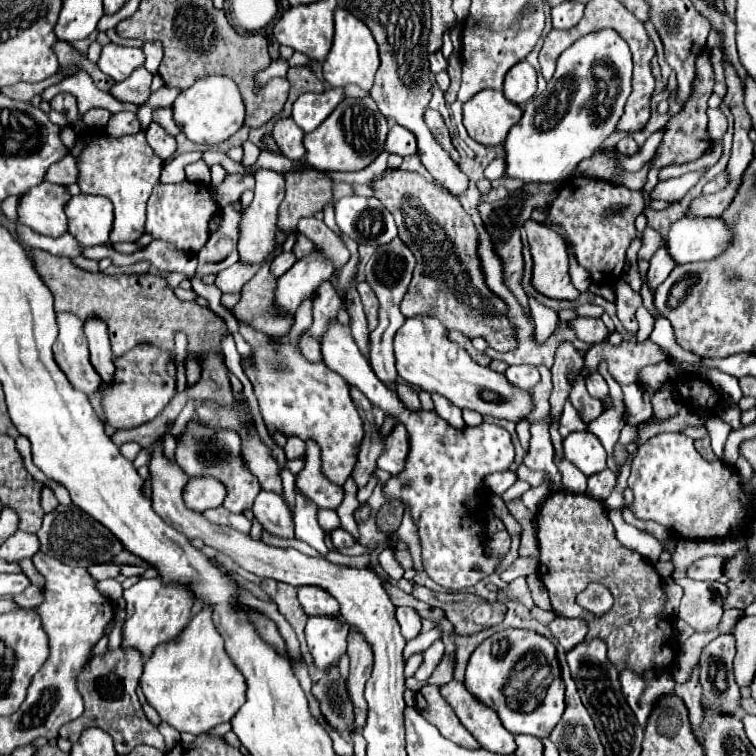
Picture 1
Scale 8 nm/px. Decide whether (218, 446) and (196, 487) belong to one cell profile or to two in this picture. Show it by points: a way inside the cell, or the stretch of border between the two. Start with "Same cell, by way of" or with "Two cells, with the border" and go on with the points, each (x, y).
Two cells, with the border (188, 477), (216, 478), (219, 482), (221, 482), (221, 484), (223, 484), (223, 486), (225, 486), (226, 496), (223, 505)

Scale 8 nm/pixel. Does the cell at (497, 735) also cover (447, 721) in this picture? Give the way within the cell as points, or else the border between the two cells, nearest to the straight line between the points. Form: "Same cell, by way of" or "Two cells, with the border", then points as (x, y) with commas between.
Two cells, with the border (440, 687), (443, 698), (455, 711), (458, 721), (461, 721), (461, 724), (471, 733), (471, 736), (475, 738), (480, 747)

